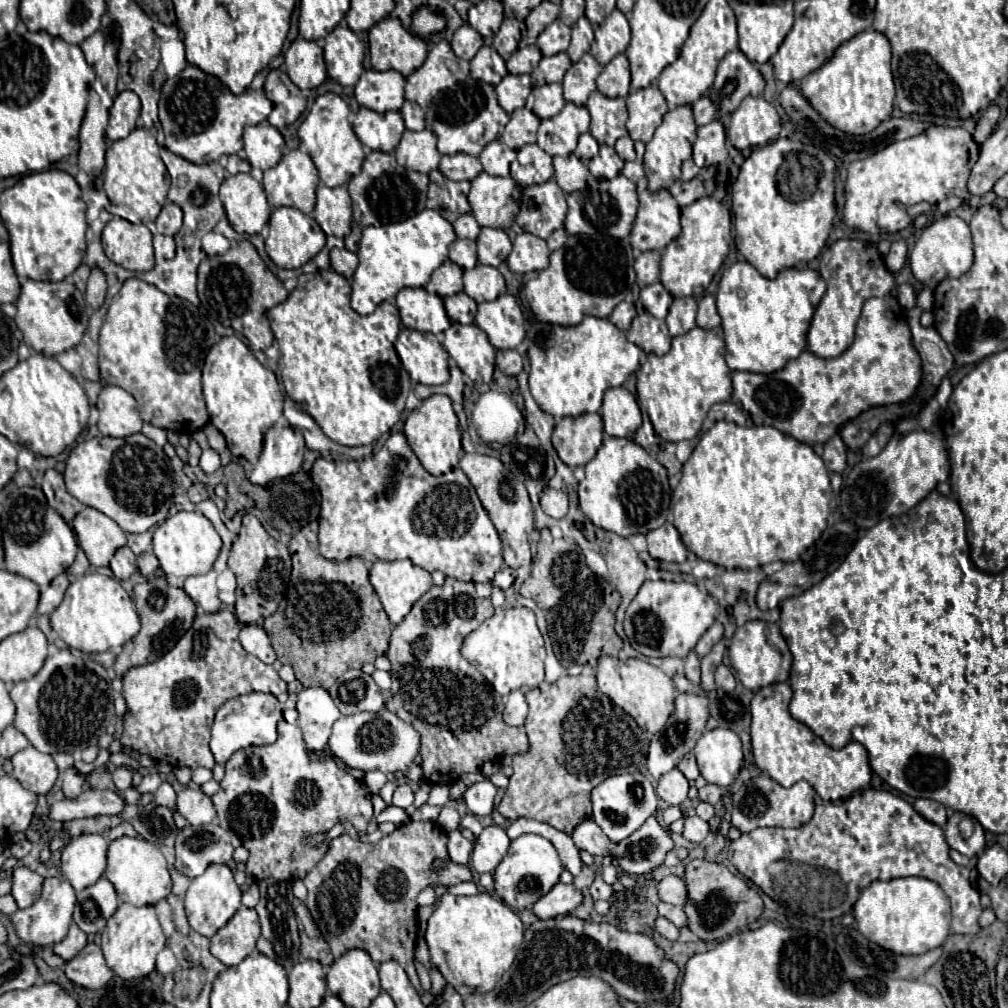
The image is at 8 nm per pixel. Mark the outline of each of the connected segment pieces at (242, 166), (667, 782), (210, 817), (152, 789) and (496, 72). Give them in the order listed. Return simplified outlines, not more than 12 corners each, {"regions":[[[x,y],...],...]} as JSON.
{"regions":[[[230,155],[228,173],[250,171],[246,159]],[[678,769],[666,773],[656,793],[668,805],[682,805],[688,781]],[[184,787],[176,811],[190,825],[216,821],[208,795]],[[146,773],[138,793],[156,793],[162,779],[158,773]],[[480,47],[470,75],[498,85],[508,73],[505,60],[491,47]]]}

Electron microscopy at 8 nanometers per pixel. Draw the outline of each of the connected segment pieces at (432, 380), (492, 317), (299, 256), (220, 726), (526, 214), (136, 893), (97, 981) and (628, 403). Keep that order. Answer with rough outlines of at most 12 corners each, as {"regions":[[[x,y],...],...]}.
{"regions":[[[402,329],[396,353],[414,383],[450,379],[432,333]],[[510,293],[480,303],[476,325],[496,349],[516,349],[526,335]],[[294,207],[270,217],[268,257],[282,269],[310,261],[326,243],[320,225]],[[248,693],[216,711],[210,751],[240,749],[274,743],[282,703]],[[554,179],[522,191],[516,223],[546,239],[568,205]],[[120,837],[104,875],[120,901],[156,905],[172,891],[162,851]],[[88,943],[66,963],[66,977],[102,989],[112,979],[100,947]],[[624,387],[608,389],[600,409],[604,431],[632,439],[640,407]]]}

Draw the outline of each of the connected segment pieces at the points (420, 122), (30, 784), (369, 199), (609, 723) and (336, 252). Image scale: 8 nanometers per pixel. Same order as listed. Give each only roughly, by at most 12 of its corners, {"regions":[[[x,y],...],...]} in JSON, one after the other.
{"regions":[[[412,101],[400,109],[406,129],[422,131],[424,109]],[[30,745],[12,757],[24,789],[48,795],[58,779],[52,755]],[[370,151],[348,183],[362,225],[418,215],[428,175]],[[588,673],[526,693],[498,811],[570,835],[640,771],[642,729]],[[332,249],[332,269],[352,279],[358,257],[348,249]]]}

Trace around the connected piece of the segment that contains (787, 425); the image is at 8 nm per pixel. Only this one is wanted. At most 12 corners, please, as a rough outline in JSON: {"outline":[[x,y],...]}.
{"outline":[[894,295],[864,303],[852,347],[734,371],[754,425],[824,445],[908,401],[922,377]]}

